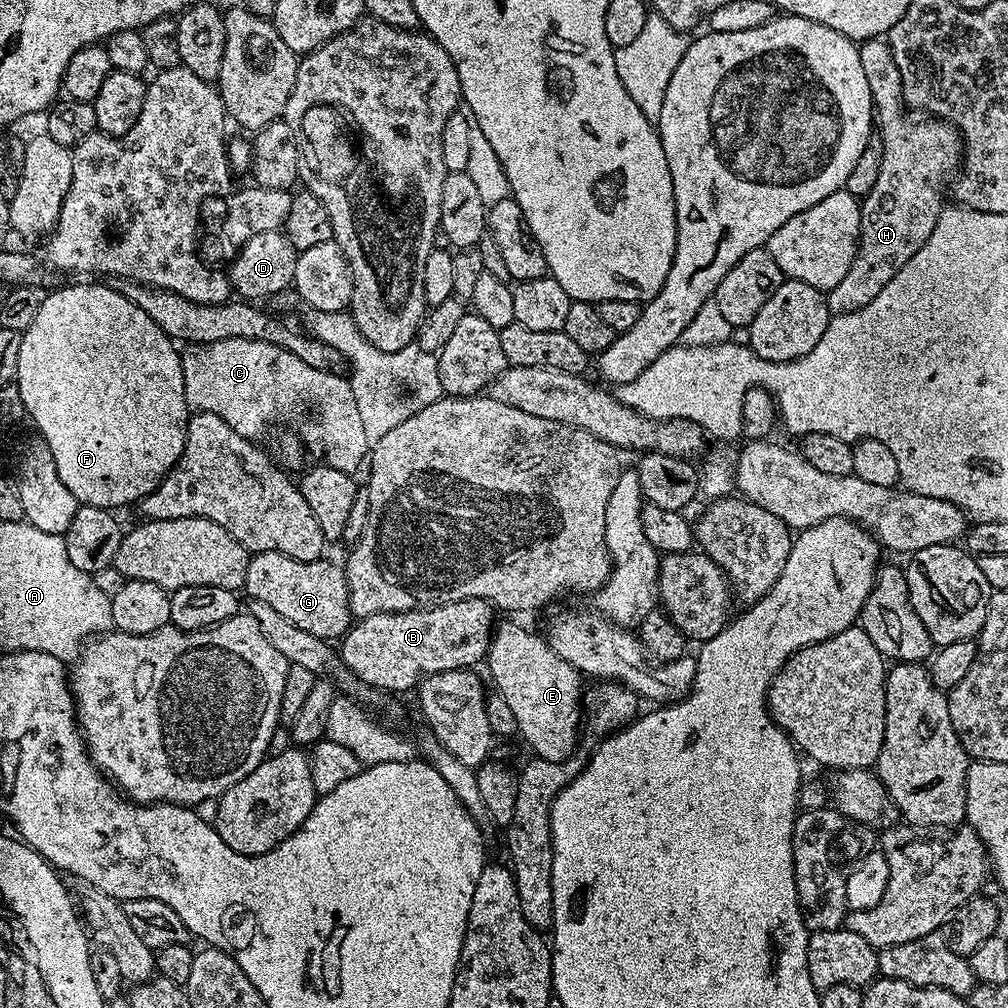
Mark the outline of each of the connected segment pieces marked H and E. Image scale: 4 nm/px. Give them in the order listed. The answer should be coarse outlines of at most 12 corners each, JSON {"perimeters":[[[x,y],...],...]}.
{"perimeters":[[[887,39],[859,50],[884,144],[860,245],[826,294],[862,310],[918,254],[962,160],[954,125],[906,107]],[[514,622],[486,665],[520,738],[544,761],[575,752],[584,676]]]}

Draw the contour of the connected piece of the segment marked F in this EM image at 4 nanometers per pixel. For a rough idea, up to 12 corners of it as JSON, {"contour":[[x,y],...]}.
{"contour":[[104,284],[41,299],[14,382],[81,505],[186,446],[182,352]]}

